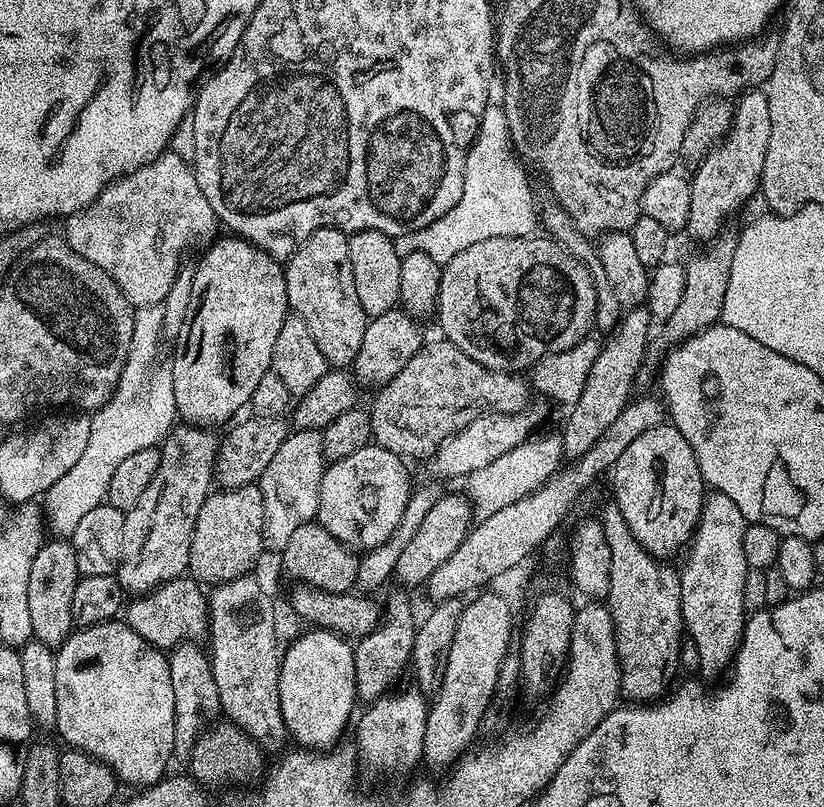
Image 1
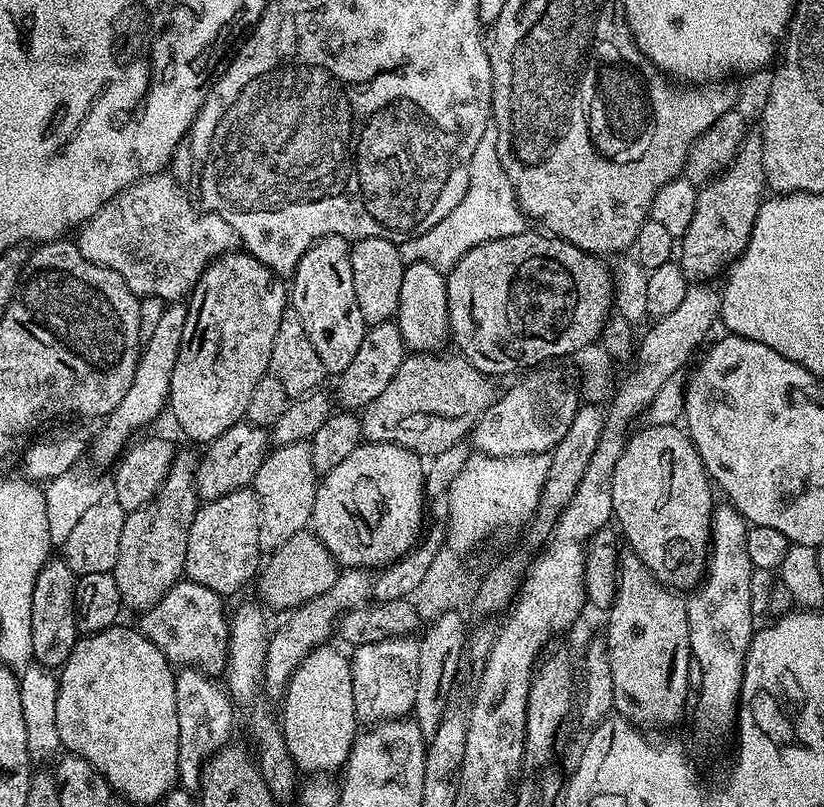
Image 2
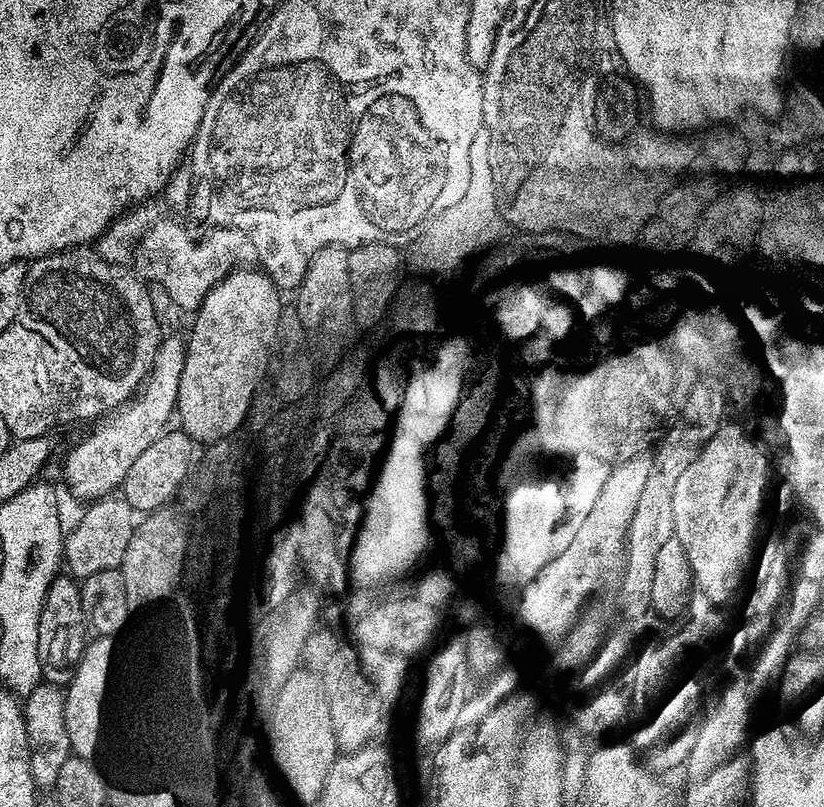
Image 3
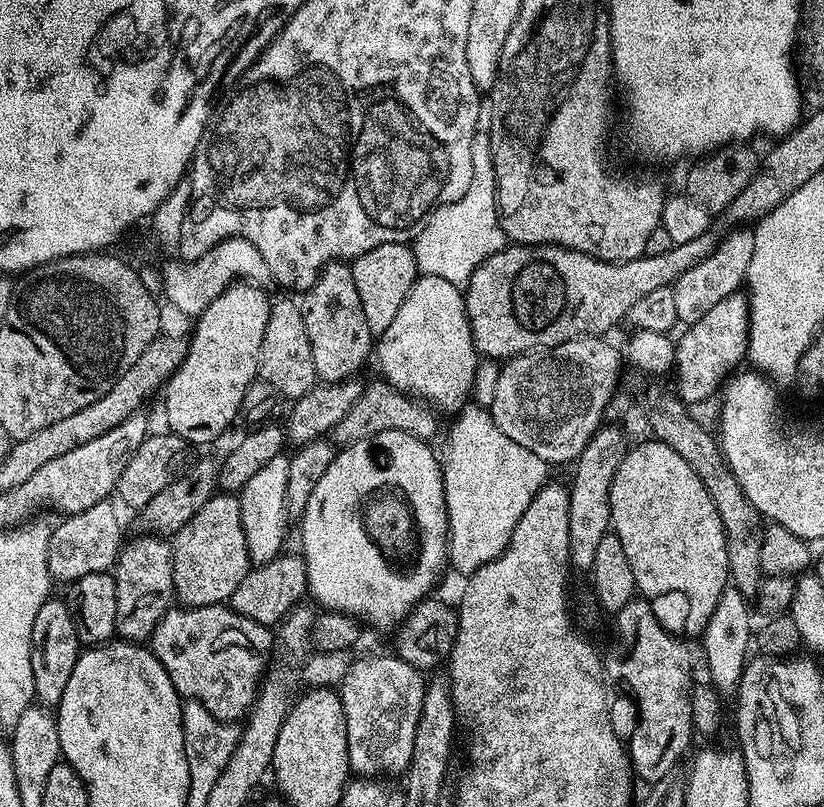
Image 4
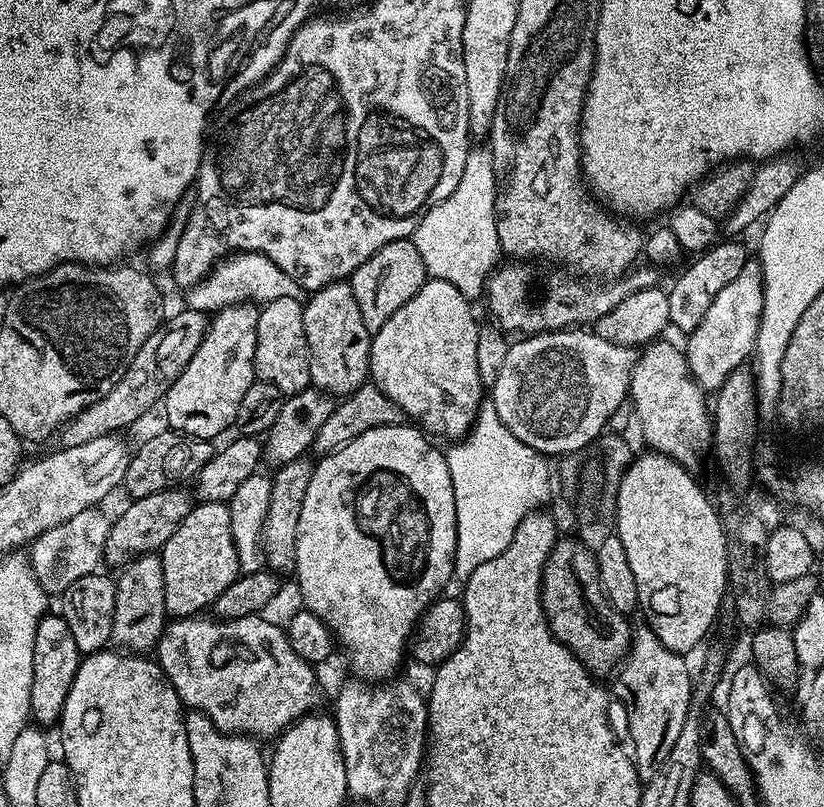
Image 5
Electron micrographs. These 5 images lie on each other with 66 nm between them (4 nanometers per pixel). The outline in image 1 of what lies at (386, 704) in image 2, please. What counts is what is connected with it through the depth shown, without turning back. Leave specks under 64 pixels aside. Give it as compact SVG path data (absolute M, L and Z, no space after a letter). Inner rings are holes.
M399 591L390 593L388 601L383 601L383 616L378 627L369 636L359 637L354 644L356 694L364 702L374 701L379 696L385 695L393 687L392 679L403 668L409 667L412 658L417 621L412 620L412 608L408 605L409 593Z

